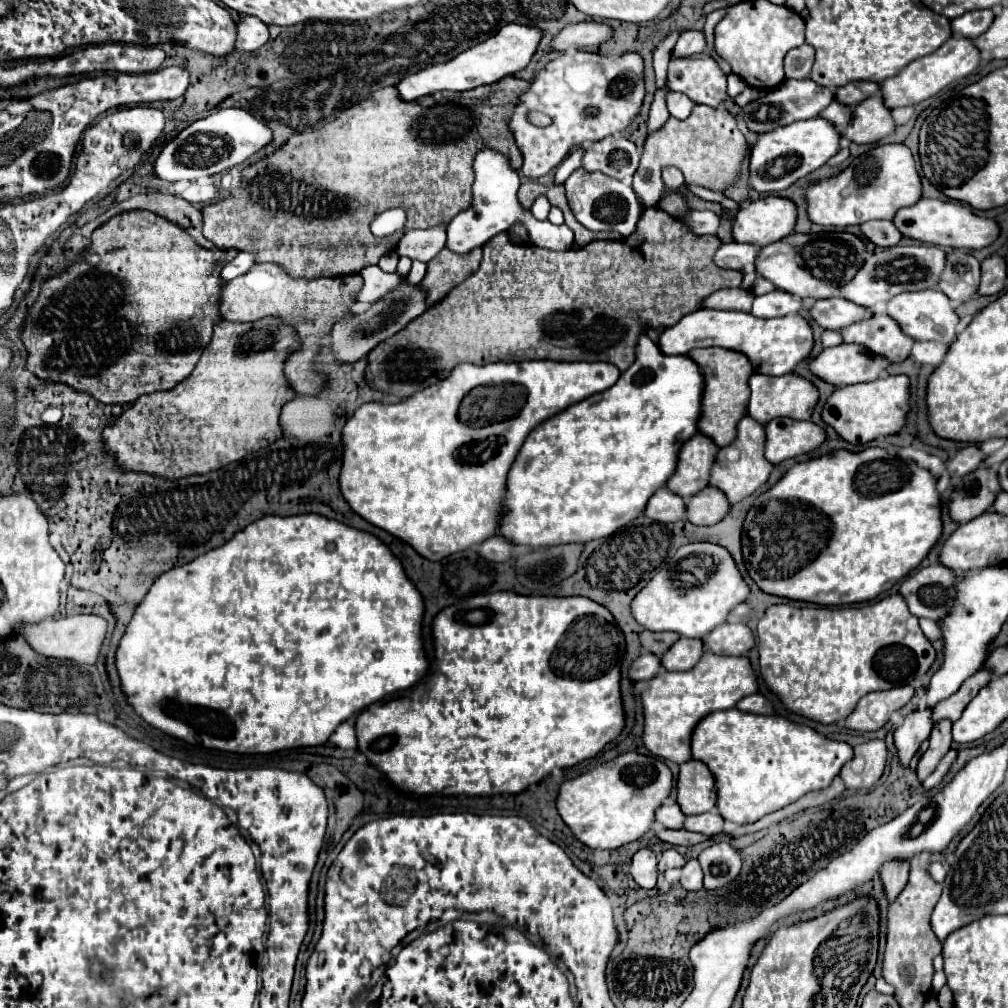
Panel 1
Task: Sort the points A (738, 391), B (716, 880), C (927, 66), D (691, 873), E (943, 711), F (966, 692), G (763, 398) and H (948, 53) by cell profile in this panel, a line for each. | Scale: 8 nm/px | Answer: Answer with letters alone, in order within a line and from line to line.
A
B
C H
D
E F
G

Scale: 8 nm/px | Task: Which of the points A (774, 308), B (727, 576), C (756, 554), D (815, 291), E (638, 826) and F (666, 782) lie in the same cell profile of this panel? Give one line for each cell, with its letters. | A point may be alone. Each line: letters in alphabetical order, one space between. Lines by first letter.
A
B
C
D
E F

